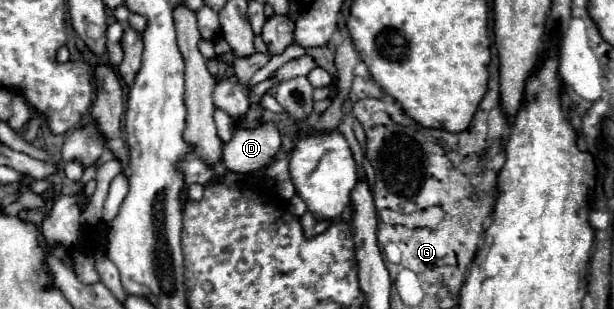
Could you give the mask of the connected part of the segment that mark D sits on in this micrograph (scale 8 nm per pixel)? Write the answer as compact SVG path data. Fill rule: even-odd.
M262 120L258 128L242 128L234 124L232 138L224 144L222 160L230 172L254 174L276 158L280 146L280 132L270 120Z

